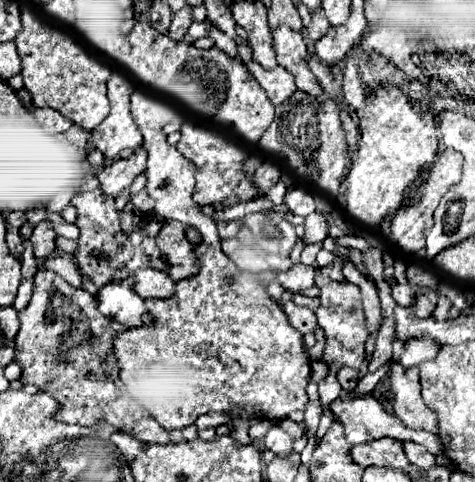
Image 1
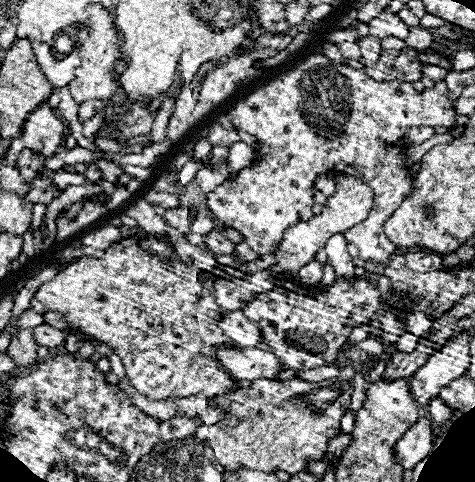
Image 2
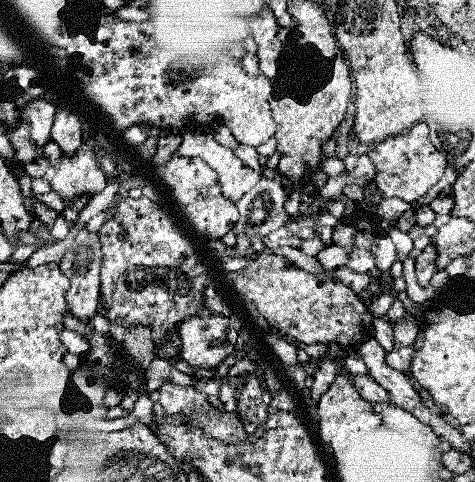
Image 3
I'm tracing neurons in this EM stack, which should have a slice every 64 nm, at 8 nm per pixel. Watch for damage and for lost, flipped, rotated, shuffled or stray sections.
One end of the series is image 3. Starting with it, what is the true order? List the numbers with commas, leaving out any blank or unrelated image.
3, 2, 1

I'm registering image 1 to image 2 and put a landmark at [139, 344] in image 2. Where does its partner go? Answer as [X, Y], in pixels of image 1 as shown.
[206, 388]

